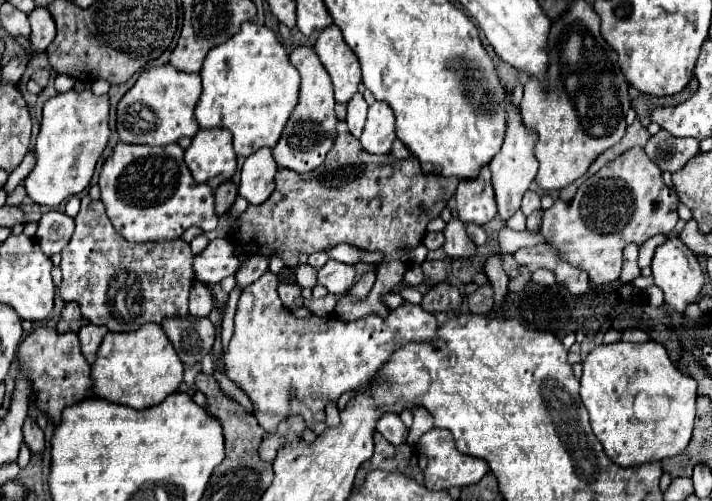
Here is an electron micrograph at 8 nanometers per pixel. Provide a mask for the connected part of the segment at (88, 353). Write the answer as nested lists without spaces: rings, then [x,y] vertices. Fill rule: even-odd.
[[[85,325],[85,327],[81,327],[81,331],[79,331],[81,353],[83,353],[83,357],[85,357],[85,361],[89,365],[95,363],[97,349],[99,349],[105,333],[107,333],[107,329],[105,327],[97,327],[97,325]]]

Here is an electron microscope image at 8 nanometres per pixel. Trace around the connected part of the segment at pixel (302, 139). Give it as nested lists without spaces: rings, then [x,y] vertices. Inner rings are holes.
[[[295,47],[289,55],[291,65],[301,73],[301,89],[299,89],[299,103],[295,105],[277,145],[273,147],[273,157],[279,167],[293,169],[297,173],[311,171],[319,167],[333,147],[333,141],[337,137],[335,125],[335,99],[331,77],[325,71],[325,67],[319,63],[319,57],[309,47]]]

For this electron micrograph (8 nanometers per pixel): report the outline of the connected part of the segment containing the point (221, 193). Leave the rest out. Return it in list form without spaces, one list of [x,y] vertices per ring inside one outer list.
[[[225,181],[223,185],[219,185],[219,189],[215,191],[215,213],[219,217],[225,215],[231,209],[235,197],[237,197],[237,189],[231,181]]]

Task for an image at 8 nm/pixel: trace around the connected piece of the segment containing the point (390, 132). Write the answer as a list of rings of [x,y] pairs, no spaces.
[[[375,101],[369,107],[367,123],[361,135],[361,145],[369,153],[389,153],[395,135],[395,117],[385,101]]]

